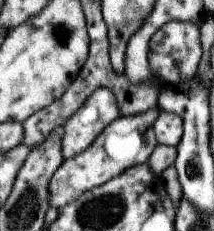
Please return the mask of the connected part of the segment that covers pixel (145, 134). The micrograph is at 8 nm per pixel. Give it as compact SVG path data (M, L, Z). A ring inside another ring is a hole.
M155 107L132 117L118 116L100 131L90 147L85 147L82 153L70 159L63 159L47 185L49 207L55 210L66 207L74 199L80 198L85 191L106 183L109 179L127 170L128 167L144 163L157 144L153 131L156 116Z

